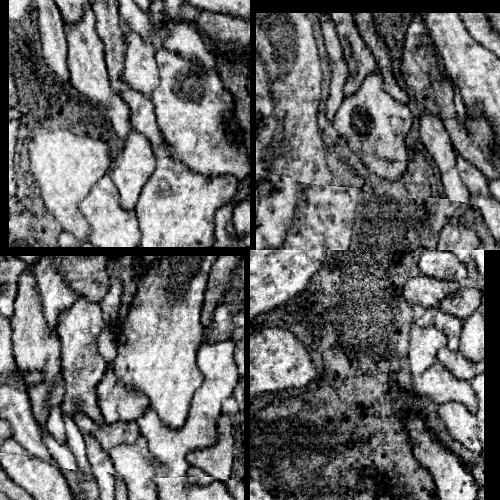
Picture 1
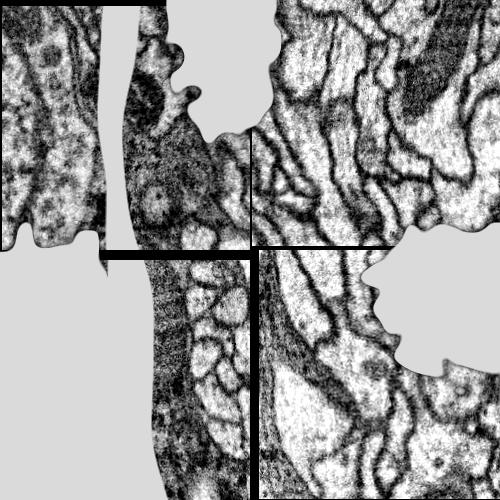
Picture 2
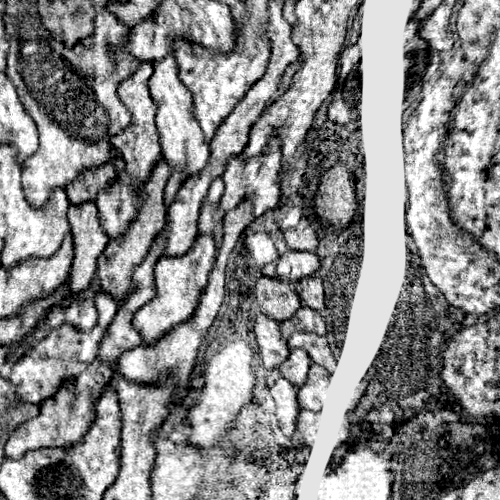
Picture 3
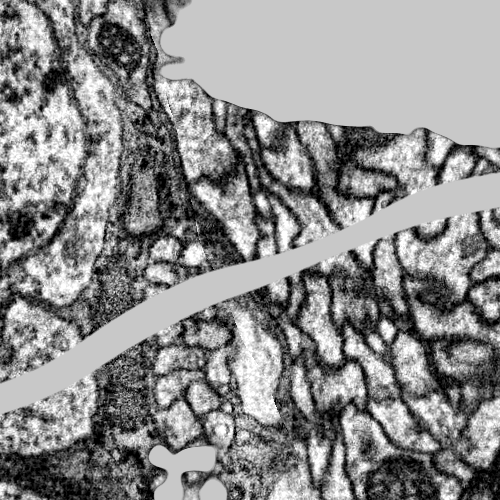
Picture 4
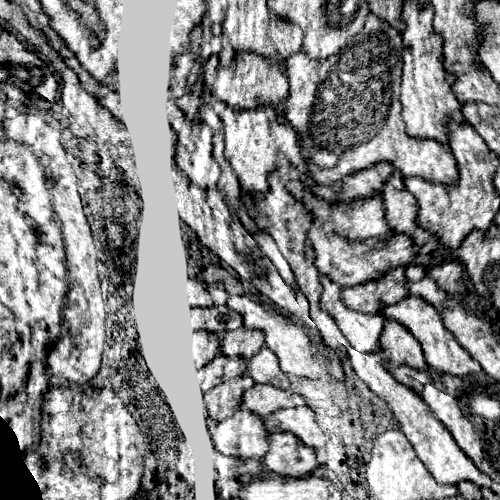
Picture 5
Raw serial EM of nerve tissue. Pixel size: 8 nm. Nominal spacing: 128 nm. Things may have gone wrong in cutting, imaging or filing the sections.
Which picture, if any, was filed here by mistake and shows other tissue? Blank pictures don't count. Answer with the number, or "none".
none

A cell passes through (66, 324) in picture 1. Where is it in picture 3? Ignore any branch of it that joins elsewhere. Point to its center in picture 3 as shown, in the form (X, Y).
(139, 145)

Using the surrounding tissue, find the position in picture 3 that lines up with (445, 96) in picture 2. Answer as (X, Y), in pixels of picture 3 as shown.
(40, 100)

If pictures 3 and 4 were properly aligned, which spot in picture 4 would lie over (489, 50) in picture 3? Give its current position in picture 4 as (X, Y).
(42, 42)

